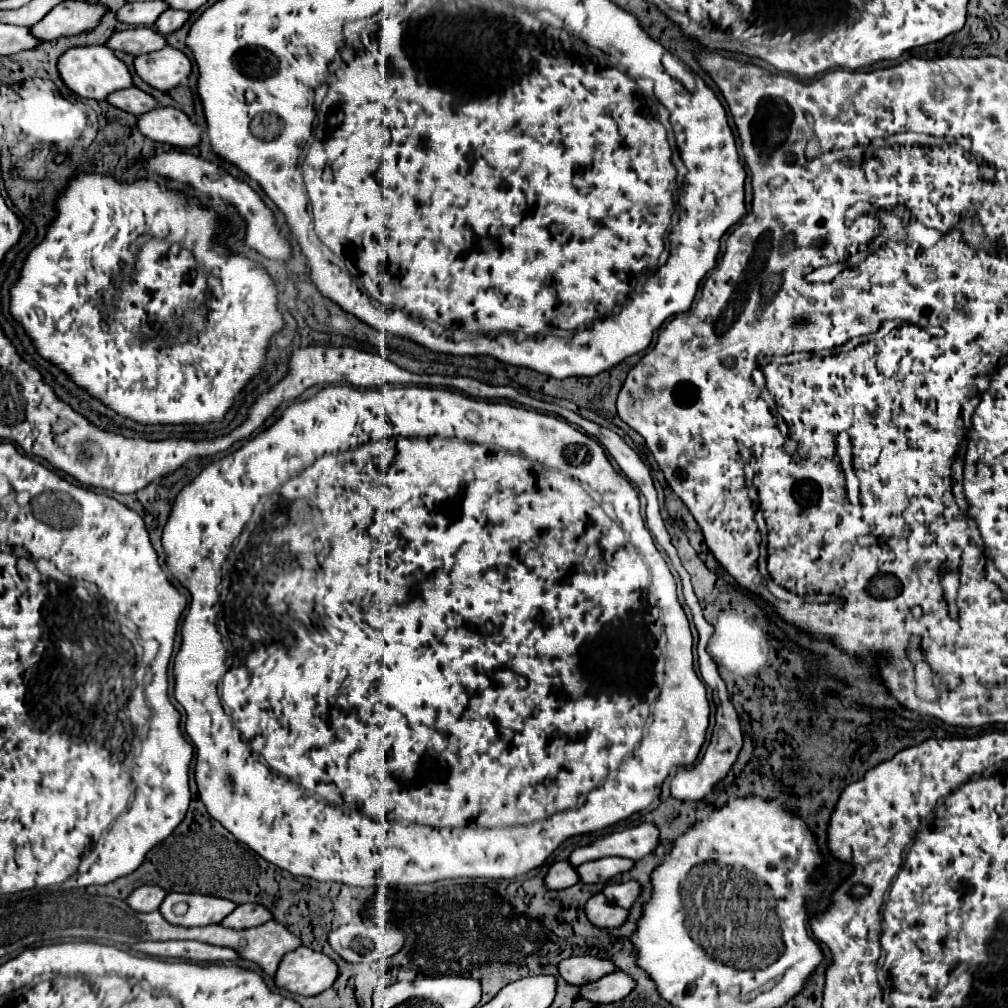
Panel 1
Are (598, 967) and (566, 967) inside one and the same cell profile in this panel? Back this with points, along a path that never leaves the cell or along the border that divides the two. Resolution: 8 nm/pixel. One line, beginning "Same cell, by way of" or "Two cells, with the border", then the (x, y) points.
Same cell, by way of (582, 963)

